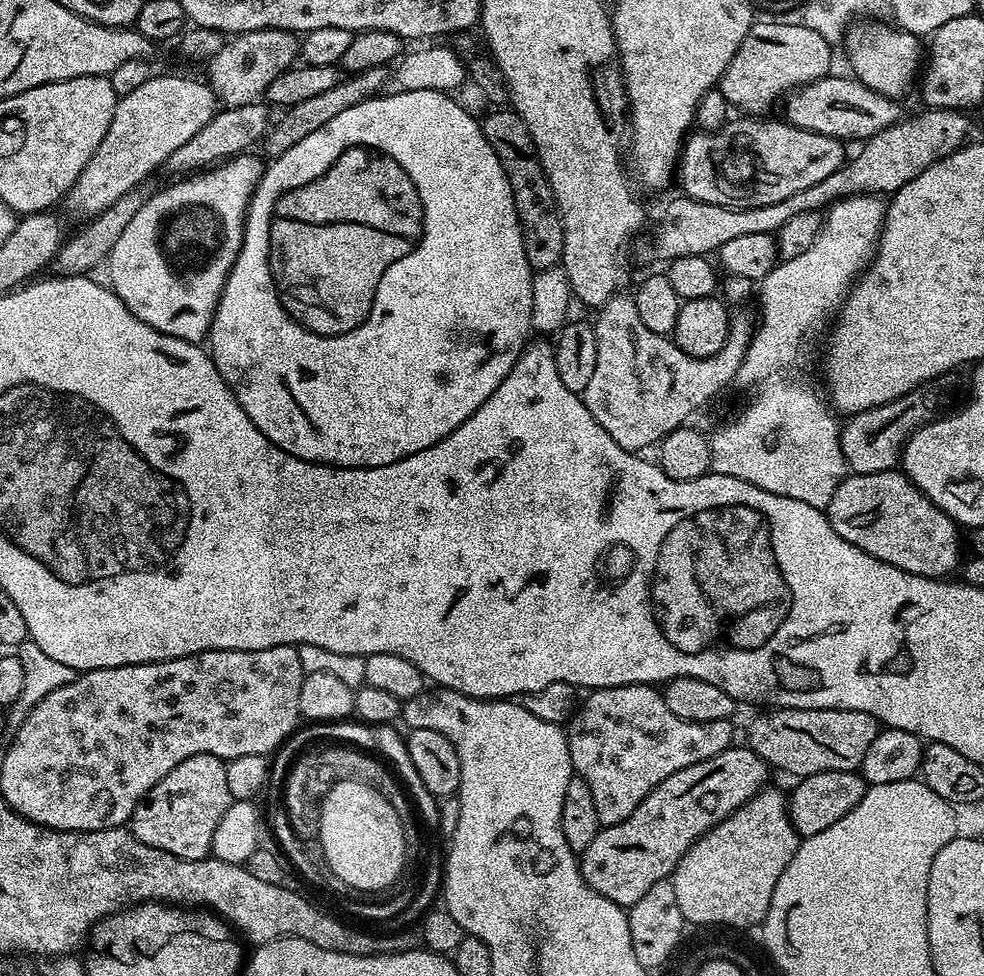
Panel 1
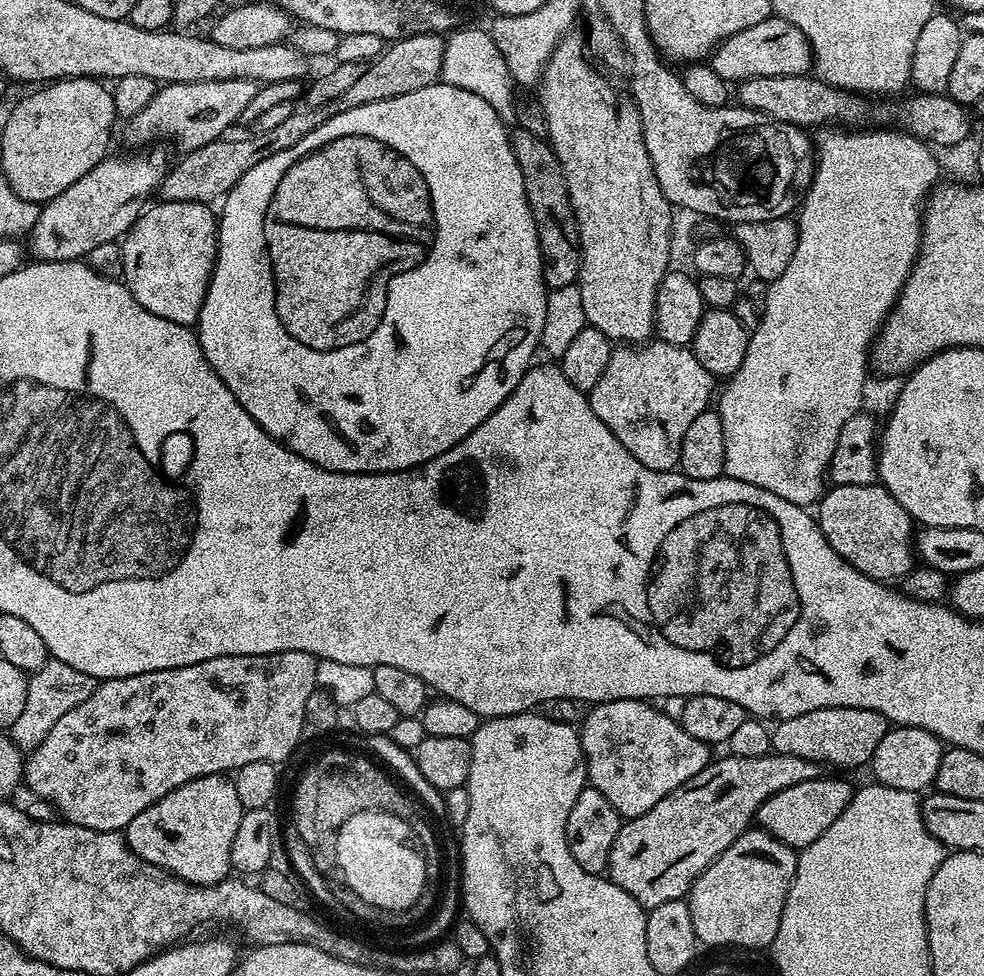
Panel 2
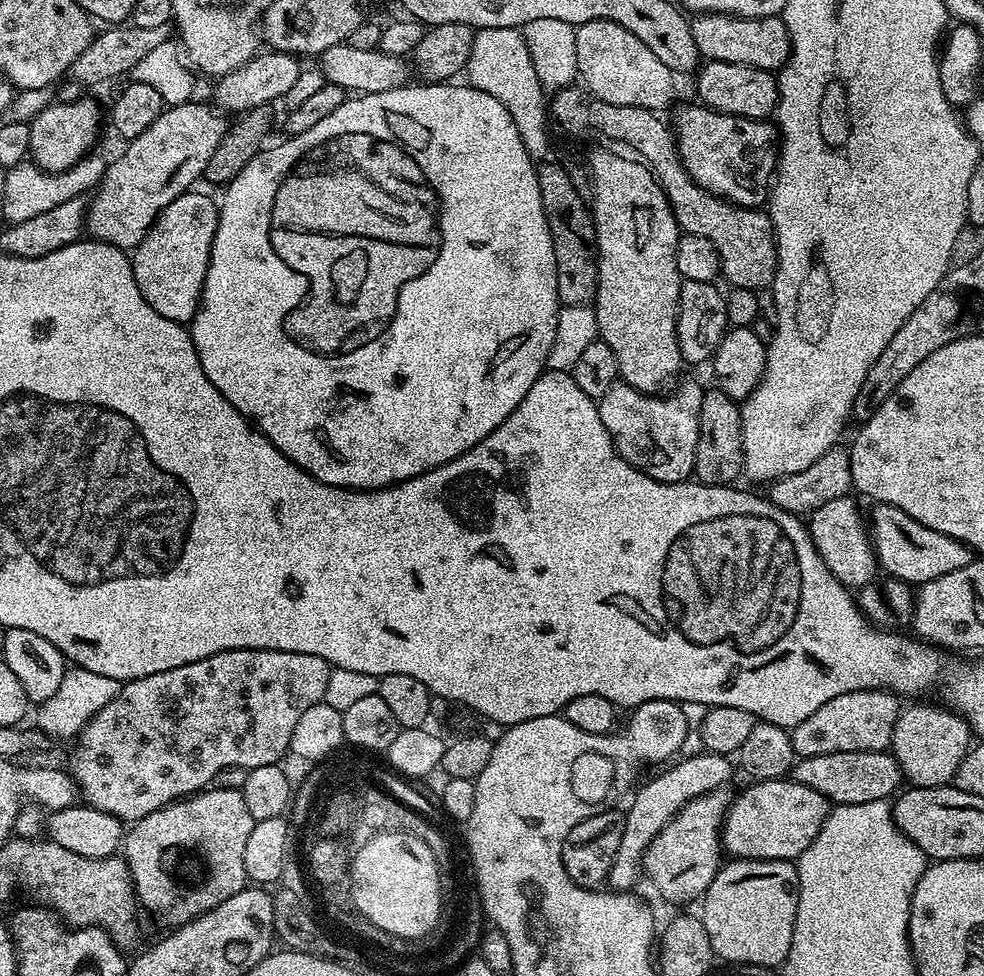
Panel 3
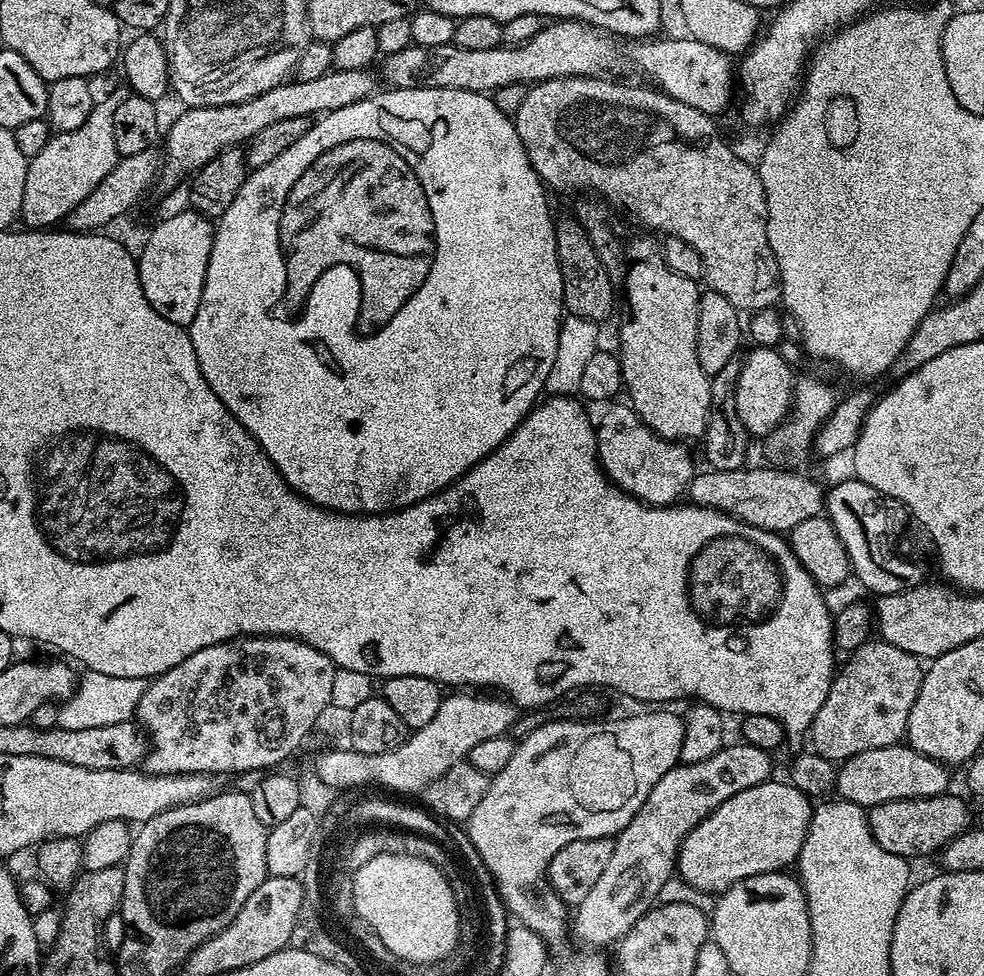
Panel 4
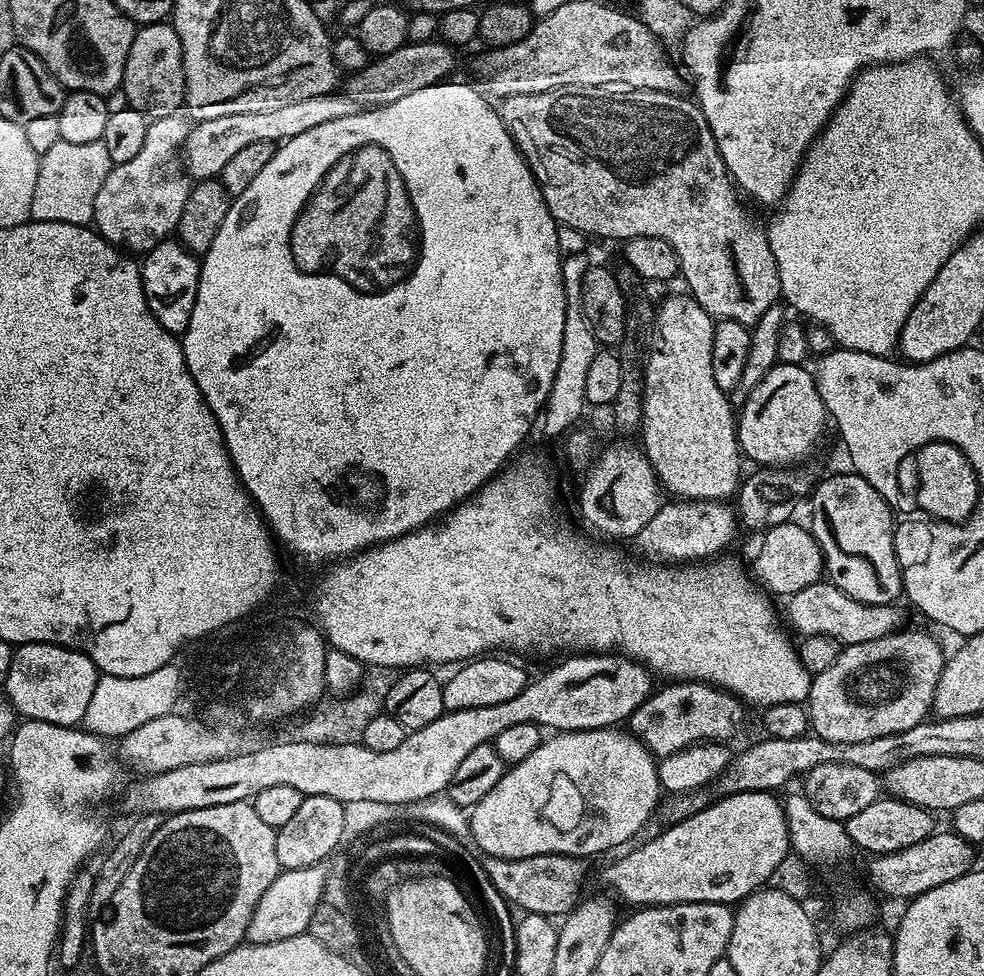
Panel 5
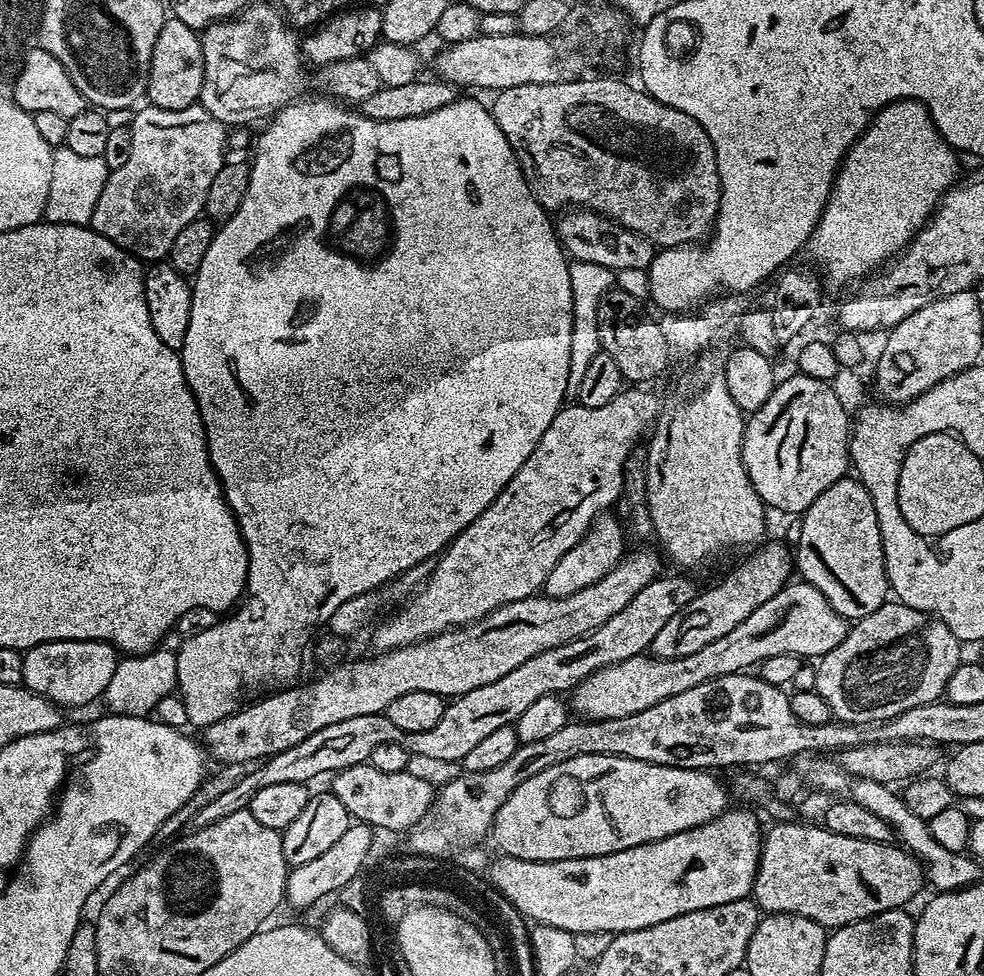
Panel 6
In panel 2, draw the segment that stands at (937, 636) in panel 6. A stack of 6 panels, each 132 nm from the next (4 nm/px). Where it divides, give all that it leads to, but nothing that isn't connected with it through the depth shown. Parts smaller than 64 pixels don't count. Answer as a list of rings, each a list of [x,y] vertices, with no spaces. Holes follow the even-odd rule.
[[[819,708],[798,714],[798,718],[779,721],[775,727],[771,729],[771,747],[775,751],[821,766],[833,764],[836,768],[856,768],[871,761],[874,750],[878,750],[878,742],[886,738],[890,725],[885,716],[874,710]]]

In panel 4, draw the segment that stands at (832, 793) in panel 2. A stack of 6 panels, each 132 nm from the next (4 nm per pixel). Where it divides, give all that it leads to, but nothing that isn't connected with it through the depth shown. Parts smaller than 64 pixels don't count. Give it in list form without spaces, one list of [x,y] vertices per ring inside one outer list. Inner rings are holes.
[[[770,778],[765,784],[750,786],[750,790],[734,794],[734,798],[726,798],[722,806],[715,808],[701,824],[690,830],[690,834],[686,834],[686,838],[680,843],[676,868],[678,876],[690,887],[697,888],[700,892],[719,894],[734,886],[734,882],[742,882],[742,878],[767,872],[783,872],[799,861],[802,842],[806,842],[806,834],[812,821],[814,804],[806,793],[792,783],[776,779]]]

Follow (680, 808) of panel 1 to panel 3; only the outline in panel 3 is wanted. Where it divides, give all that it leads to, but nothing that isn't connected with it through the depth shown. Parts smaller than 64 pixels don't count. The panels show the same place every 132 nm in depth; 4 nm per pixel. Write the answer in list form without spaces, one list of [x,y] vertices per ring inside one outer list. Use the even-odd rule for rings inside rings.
[[[850,750],[838,754],[801,756],[792,765],[790,776],[802,786],[818,790],[818,794],[822,794],[833,805],[888,800],[897,795],[902,784],[898,762],[888,750]],[[727,787],[694,798],[650,842],[642,857],[642,872],[672,904],[699,901],[722,867],[722,833],[724,819],[734,799]]]

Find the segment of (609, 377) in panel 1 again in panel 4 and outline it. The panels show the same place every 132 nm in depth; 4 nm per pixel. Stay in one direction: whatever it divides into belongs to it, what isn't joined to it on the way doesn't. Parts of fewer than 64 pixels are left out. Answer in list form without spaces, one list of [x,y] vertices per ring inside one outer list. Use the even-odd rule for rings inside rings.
[[[616,402],[605,408],[608,409],[601,414],[600,424],[598,420],[595,425],[596,459],[600,461],[605,476],[616,487],[643,504],[675,505],[687,493],[688,483],[698,471],[698,465],[688,453],[689,445],[674,440],[663,440],[657,436],[645,426],[644,421],[627,403]]]

